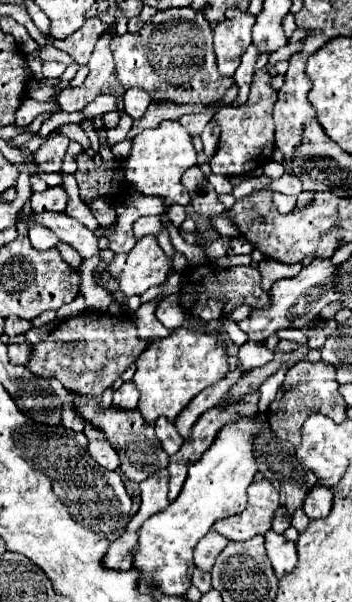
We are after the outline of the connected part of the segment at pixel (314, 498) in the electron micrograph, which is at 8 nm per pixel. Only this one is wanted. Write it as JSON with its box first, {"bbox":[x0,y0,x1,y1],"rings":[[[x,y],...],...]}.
{"bbox":[303,486,333,520],"rings":[[[325,486],[311,488],[307,500],[303,500],[303,510],[311,520],[325,518],[331,512],[331,506],[333,506],[333,494]]]}

